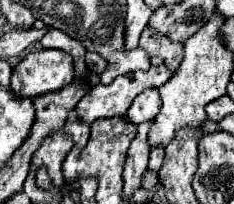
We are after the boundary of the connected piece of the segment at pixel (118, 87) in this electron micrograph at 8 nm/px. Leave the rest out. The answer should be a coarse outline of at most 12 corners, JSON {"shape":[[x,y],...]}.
{"shape":[[164,64],[94,86],[76,106],[80,118],[124,116],[132,100],[168,82]]}

